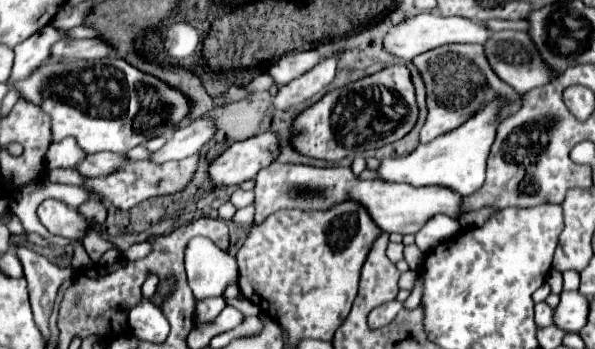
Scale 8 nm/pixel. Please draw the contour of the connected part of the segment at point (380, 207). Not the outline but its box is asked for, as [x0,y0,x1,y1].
[256,162,462,234]

